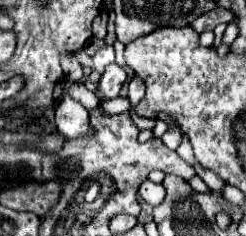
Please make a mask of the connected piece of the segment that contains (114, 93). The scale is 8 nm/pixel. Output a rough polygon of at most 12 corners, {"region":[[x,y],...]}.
{"region":[[117,63],[103,73],[95,95],[103,99],[119,97],[127,73]]}

